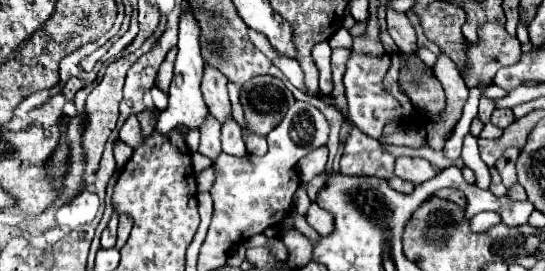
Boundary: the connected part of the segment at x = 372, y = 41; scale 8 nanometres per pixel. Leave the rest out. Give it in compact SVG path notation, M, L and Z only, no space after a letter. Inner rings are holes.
M376 16L370 18L368 22L368 28L366 28L366 34L362 38L354 38L354 44L352 44L352 50L356 54L370 54L370 56L382 56L384 54L384 48L378 40L378 20Z

